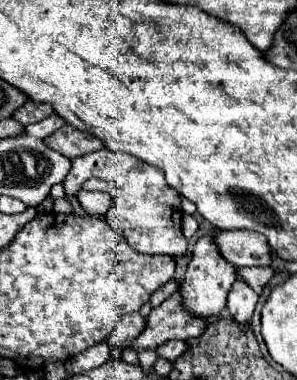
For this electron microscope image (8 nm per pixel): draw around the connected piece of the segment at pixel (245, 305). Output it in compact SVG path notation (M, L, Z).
M237 280L229 292L229 298L227 298L227 310L231 314L231 318L235 322L241 322L241 324L247 324L253 316L253 310L255 310L255 304L257 304L259 296L241 280Z

